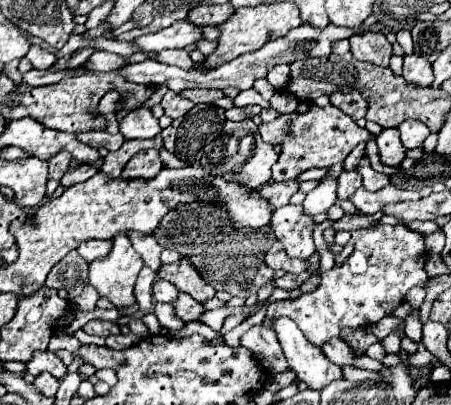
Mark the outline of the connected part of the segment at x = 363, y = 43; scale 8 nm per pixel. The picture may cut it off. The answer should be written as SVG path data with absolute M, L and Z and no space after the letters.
M363 32L363 34L353 34L349 38L351 42L351 54L361 60L361 62L371 62L377 66L389 66L391 58L391 44L387 42L385 34L381 32Z

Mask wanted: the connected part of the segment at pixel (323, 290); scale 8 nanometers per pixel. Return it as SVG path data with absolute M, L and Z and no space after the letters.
M375 224L371 228L338 231L335 243L340 246L352 243L355 252L343 266L335 266L329 272L323 272L321 282L313 292L301 294L295 300L269 304L263 320L265 328L273 328L273 318L287 316L297 326L301 326L301 332L309 338L311 344L321 348L331 338L339 338L345 328L369 328L381 318L393 314L393 310L403 302L405 294L413 286L425 286L429 280L423 268L427 258L425 234L411 230L405 224Z

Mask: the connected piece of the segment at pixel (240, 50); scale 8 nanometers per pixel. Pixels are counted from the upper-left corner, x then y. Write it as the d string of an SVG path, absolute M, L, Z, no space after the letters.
M279 2L279 4L261 4L255 8L237 8L235 14L223 22L219 26L219 38L217 38L217 48L205 56L203 62L193 64L193 68L217 68L225 62L231 62L233 58L237 58L239 54L247 54L253 50L259 50L265 42L275 40L279 36L285 36L291 28L301 26L301 18L299 18L299 8L295 2Z

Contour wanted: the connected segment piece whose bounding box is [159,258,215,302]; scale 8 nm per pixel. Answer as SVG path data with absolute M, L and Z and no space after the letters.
M181 258L181 260L173 262L173 264L161 266L159 276L163 280L171 282L173 286L177 286L179 292L187 292L187 294L191 294L199 302L205 302L205 300L215 296L215 288L209 286L201 278L201 274L197 274L195 266L187 258Z

